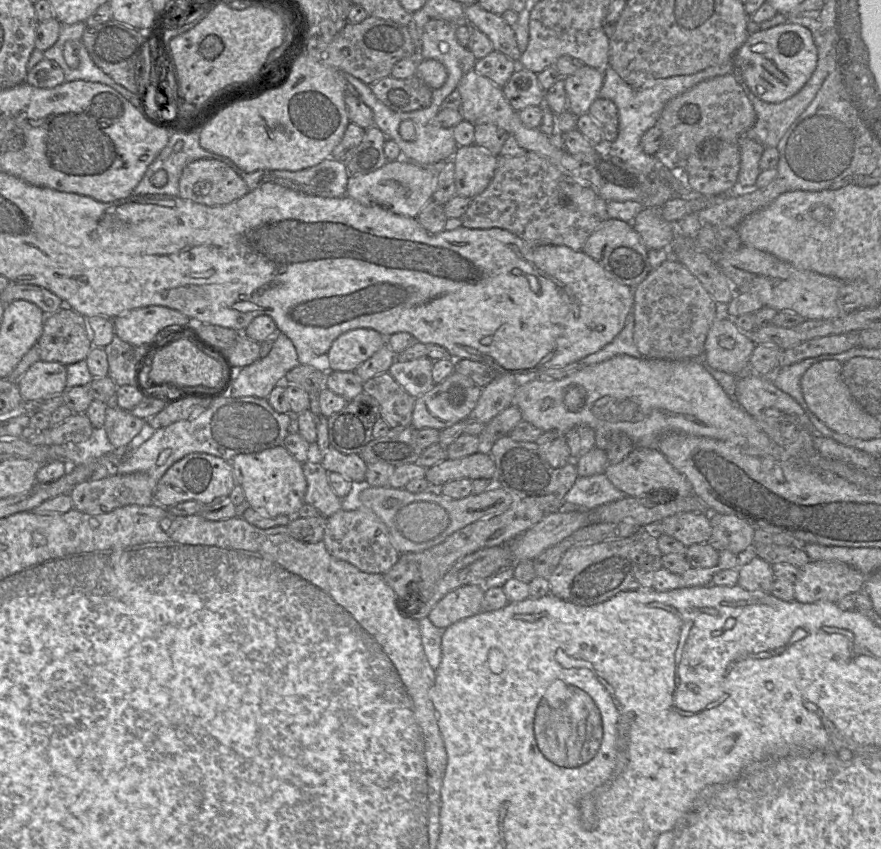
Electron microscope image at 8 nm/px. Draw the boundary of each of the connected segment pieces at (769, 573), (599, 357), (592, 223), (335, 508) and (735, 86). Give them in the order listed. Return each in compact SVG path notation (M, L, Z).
M758 556L749 561L743 561L738 567L737 584L752 592L769 592L775 580L771 564Z
M634 313L627 316L626 323L621 332L605 347L596 353L582 358L579 362L582 366L590 366L606 361L617 355L628 355L637 359L643 358L638 351L634 340Z
M526 152L518 157L503 157L498 156L497 166L494 176L484 192L471 199L466 212L460 217L462 226L469 229L490 229L500 228L510 231L526 243L532 246L542 245L560 245L567 246L574 251L581 251L588 237L606 220L609 219L607 213L607 201L602 199L596 192L589 186L581 184L574 178L562 173L555 165L550 163L543 156L535 152Z
M306 461L302 468L307 481L304 503L315 507L325 518L341 510L342 499L331 488L328 472L322 464Z
M735 73L702 81L672 98L664 106L654 125L662 132L662 142L654 156L658 164L683 173L685 160L699 142L714 137L729 143L739 143L755 121L756 114L746 95L746 88Z

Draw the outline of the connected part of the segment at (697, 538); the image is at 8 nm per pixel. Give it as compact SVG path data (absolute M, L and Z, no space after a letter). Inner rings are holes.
M678 513L664 518L654 528L649 529L654 529L657 533L667 534L681 542L686 547L693 544L710 542L712 536L712 527L709 520L709 514L706 513Z

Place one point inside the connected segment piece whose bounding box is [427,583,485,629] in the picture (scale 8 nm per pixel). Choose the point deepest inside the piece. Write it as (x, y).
(465, 601)

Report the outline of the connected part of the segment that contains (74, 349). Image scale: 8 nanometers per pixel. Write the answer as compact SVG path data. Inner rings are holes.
M68 306L45 317L43 330L37 341L40 360L70 365L86 359L93 348L92 335L87 318Z

